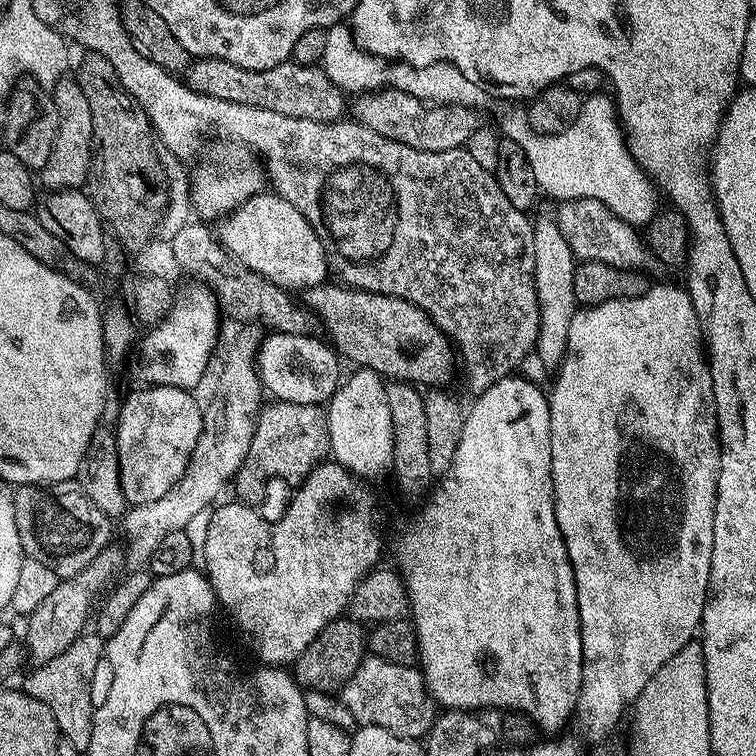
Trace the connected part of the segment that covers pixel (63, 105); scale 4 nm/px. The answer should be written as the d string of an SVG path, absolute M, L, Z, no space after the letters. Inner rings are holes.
M72 78L57 80L50 95L58 110L58 134L54 138L54 150L50 150L50 162L39 169L38 180L48 190L80 190L87 185L88 171L92 165L94 122L90 118L90 102L86 102L82 86Z

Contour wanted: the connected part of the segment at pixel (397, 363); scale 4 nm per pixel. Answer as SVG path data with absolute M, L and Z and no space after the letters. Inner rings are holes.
M325 282L319 284L318 286L314 286L313 288L307 289L303 293L304 299L302 299L302 304L304 308L308 309L311 313L314 314L315 319L317 321L320 320L324 323L324 328L328 331L327 339L330 341L330 344L333 348L336 349L337 353L341 357L347 358L349 356L350 359L353 360L353 365L356 368L369 368L371 372L376 372L382 378L391 378L396 382L411 382L416 386L425 386L424 384L432 384L428 386L440 386L444 380L448 380L452 376L452 371L457 371L458 368L458 356L454 351L454 345L451 340L448 339L448 335L445 334L443 330L440 329L439 326L432 323L431 320L428 319L428 315L425 314L418 306L414 306L410 302L406 302L398 298L397 296L382 296L377 292L361 292L359 288L349 288L339 282Z

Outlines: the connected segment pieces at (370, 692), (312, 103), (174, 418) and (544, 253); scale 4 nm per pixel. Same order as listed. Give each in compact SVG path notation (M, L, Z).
M371 654L365 655L363 662L354 670L350 682L341 688L338 699L344 704L346 710L356 719L360 726L382 726L388 728L390 734L398 734L407 740L419 741L427 737L433 722L438 715L438 705L428 693L428 687L424 685L424 673L416 666L398 666L389 660L383 660Z
M209 56L197 59L189 67L186 83L189 88L204 96L222 98L226 102L238 102L262 110L274 110L294 118L317 120L323 124L335 122L345 115L345 93L341 92L337 84L330 82L323 67L315 64L285 62L270 66L270 70L246 70L242 66L234 66L232 62Z
M154 385L137 388L137 392L125 398L120 417L114 423L122 494L129 505L154 502L180 481L204 425L201 401L196 401L187 387Z
M551 215L535 217L534 234L534 286L538 296L540 333L536 339L534 354L548 370L559 368L566 354L566 338L570 338L570 318L578 307L574 298L574 270L576 255L570 250L570 242L562 234Z

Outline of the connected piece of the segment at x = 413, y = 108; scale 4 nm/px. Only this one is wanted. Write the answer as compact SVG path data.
M397 88L365 93L355 100L357 102L353 115L357 123L391 141L402 142L403 145L423 152L440 153L442 150L461 148L478 127L477 113L471 108L460 105L429 105Z

